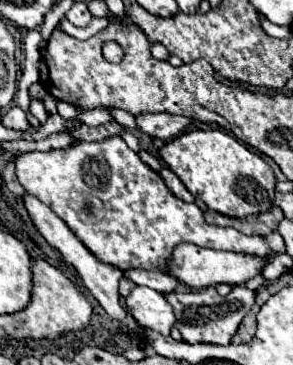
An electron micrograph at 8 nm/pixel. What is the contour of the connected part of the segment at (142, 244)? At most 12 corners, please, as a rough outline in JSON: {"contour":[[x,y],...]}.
{"contour":[[122,137],[22,153],[24,189],[102,263],[268,255],[204,221]]}

